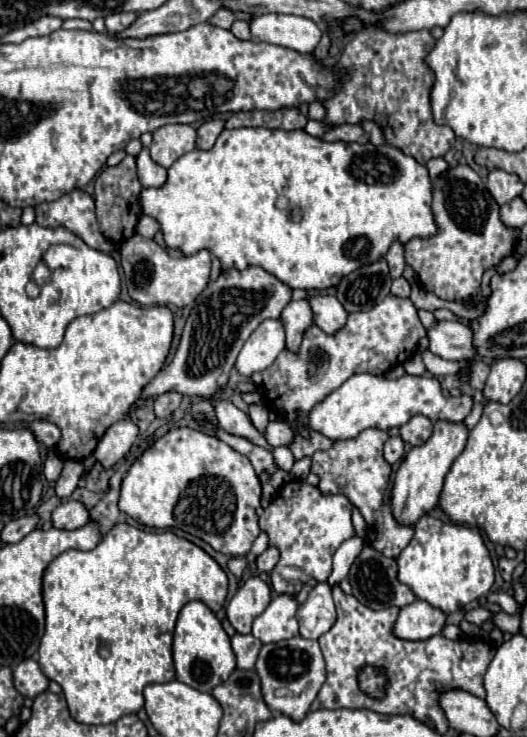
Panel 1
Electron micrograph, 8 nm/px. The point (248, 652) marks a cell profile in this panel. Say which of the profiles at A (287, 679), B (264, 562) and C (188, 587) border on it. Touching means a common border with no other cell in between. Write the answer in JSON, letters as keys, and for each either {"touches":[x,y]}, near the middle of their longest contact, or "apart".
{"A":{"touches":[258,656]},"B":"apart","C":"apart"}

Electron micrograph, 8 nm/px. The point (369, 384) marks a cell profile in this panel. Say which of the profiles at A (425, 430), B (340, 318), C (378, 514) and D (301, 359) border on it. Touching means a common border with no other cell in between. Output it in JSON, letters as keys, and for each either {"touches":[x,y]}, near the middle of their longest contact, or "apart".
{"A":{"touches":[414,416]},"B":"apart","C":{"touches":[361,432]},"D":{"touches":[338,387]}}

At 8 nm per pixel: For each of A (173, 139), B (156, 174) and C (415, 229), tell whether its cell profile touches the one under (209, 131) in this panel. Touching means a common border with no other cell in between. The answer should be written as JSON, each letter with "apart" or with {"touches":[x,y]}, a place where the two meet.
{"A":{"touches":[196,138]},"B":"apart","C":{"touches":[212,145]}}

